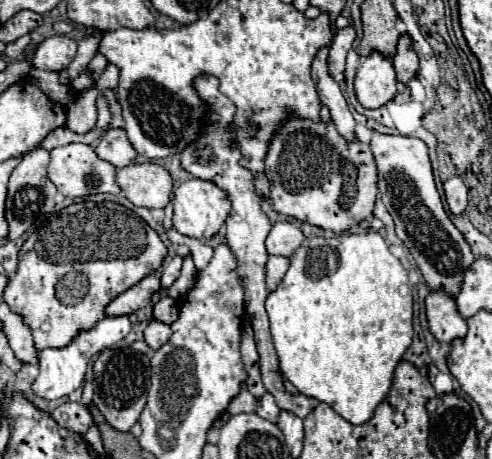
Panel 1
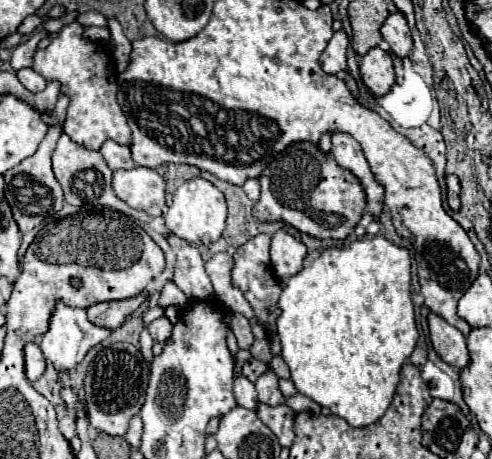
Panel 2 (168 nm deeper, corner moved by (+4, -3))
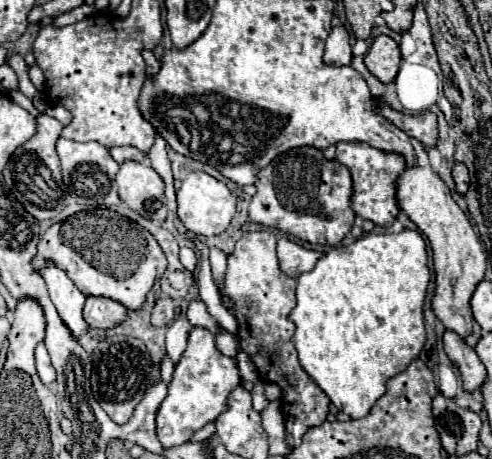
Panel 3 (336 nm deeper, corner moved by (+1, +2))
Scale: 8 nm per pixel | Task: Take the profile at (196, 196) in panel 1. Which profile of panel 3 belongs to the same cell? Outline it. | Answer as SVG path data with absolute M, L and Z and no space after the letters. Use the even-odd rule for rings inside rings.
M190 172L188 178L178 188L178 216L184 226L196 236L216 236L222 234L236 212L236 196L228 186L206 172Z

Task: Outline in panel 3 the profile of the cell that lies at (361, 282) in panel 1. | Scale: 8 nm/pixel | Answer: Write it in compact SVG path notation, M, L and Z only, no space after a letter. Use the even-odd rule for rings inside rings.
M402 230L398 234L390 234L390 232L370 232L360 236L356 242L352 242L350 246L340 246L340 248L332 248L330 252L322 254L320 260L316 262L314 270L302 274L298 278L298 286L296 286L296 306L290 312L290 320L296 324L296 332L294 332L294 346L298 350L298 360L302 364L302 368L308 372L308 376L328 394L328 398L332 400L332 404L342 410L344 414L348 414L350 418L364 418L370 408L376 404L376 400L386 392L386 382L394 376L398 376L400 372L404 372L408 368L408 364L418 358L418 354L424 348L426 342L426 328L424 328L424 300L426 300L426 290L428 290L428 282L430 282L430 268L428 268L428 254L426 254L426 242L422 238L420 232L416 230Z

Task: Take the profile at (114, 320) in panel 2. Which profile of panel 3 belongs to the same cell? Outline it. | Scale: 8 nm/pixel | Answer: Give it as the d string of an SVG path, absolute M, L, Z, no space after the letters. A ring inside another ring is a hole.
M88 296L86 306L84 306L84 320L92 328L108 330L120 324L126 318L126 308L110 298L98 298L98 296Z

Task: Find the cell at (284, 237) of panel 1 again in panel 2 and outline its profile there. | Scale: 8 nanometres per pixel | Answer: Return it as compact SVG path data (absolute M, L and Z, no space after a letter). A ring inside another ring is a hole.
M281 229L271 235L271 263L281 279L287 279L301 269L305 253L307 247L287 231Z

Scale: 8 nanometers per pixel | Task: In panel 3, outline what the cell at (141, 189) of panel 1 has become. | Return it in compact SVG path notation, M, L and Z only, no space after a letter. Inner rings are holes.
M122 162L120 172L116 174L116 184L120 200L128 208L148 216L156 214L160 208L166 212L164 182L150 164Z

